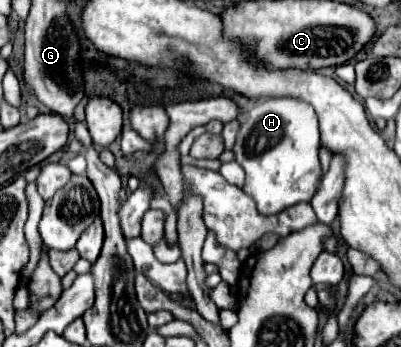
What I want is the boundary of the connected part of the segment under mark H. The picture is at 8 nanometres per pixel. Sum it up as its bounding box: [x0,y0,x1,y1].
[234,96,322,214]

